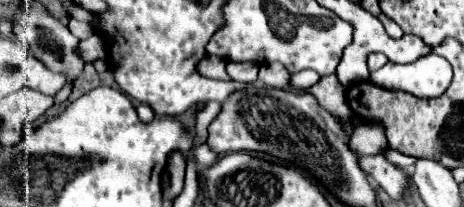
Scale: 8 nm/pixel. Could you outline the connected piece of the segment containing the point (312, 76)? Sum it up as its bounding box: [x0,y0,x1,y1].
[292,69,320,89]

